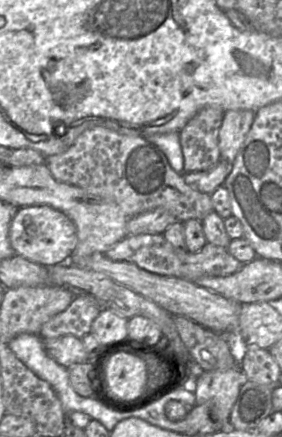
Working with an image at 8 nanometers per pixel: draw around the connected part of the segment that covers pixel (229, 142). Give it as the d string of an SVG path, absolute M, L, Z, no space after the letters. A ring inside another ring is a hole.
M228 110L224 112L219 133L221 160L232 164L253 124L252 110Z

